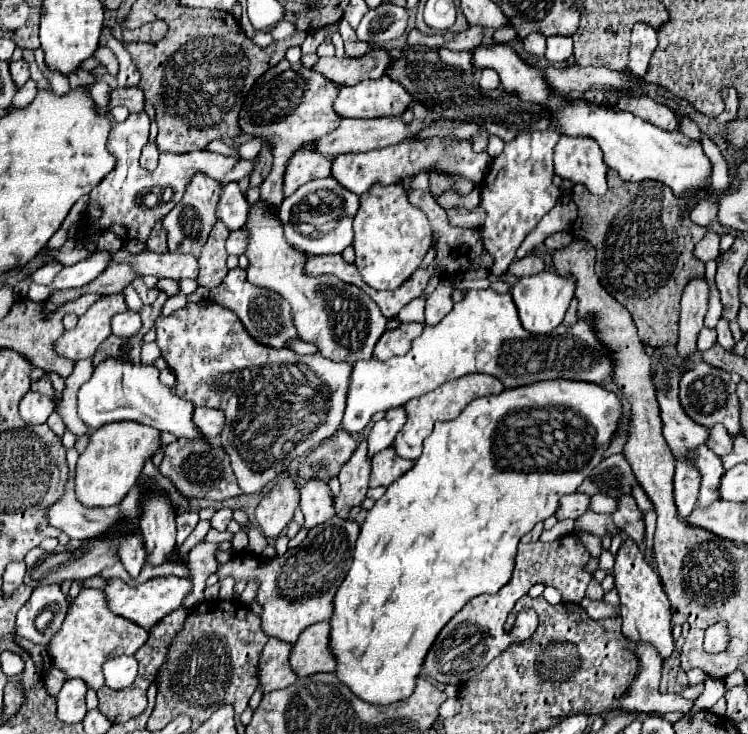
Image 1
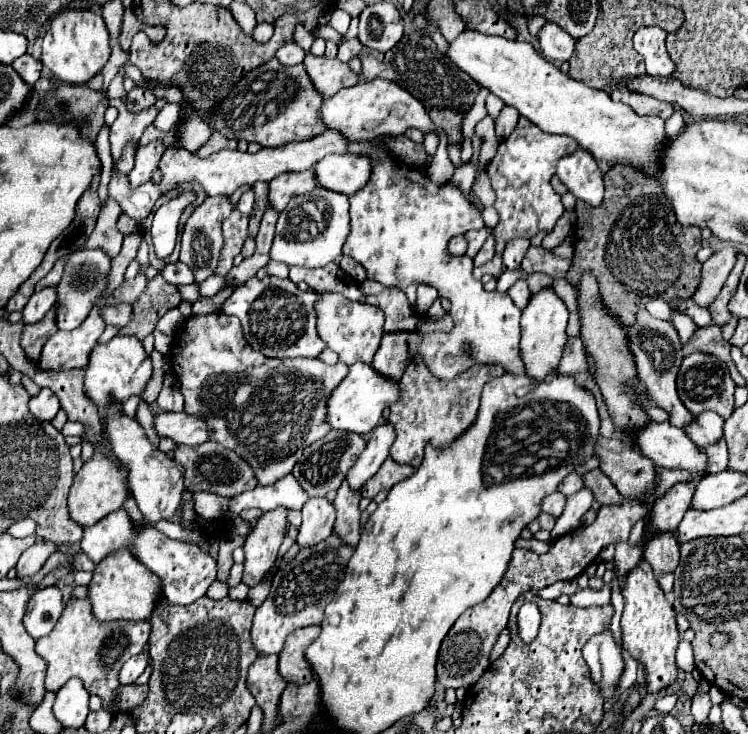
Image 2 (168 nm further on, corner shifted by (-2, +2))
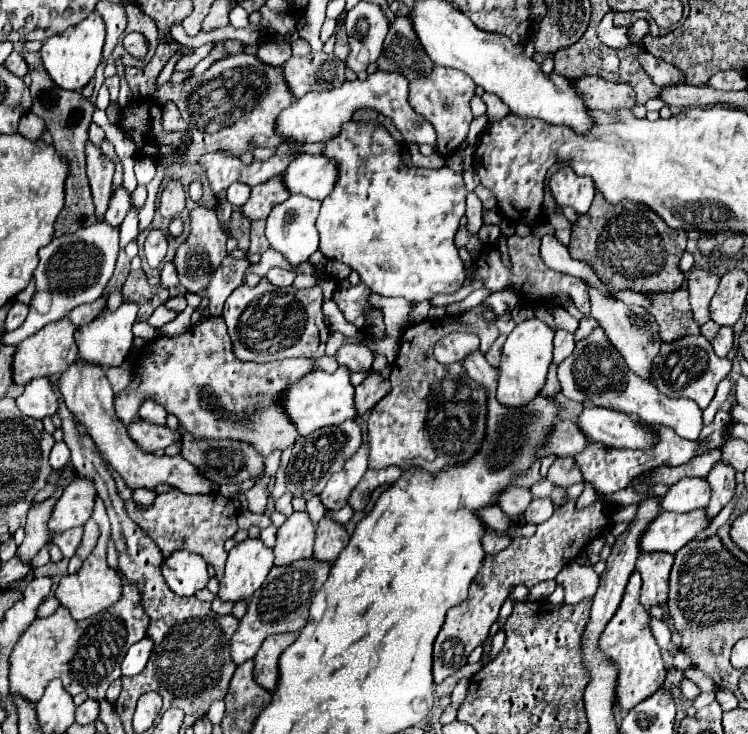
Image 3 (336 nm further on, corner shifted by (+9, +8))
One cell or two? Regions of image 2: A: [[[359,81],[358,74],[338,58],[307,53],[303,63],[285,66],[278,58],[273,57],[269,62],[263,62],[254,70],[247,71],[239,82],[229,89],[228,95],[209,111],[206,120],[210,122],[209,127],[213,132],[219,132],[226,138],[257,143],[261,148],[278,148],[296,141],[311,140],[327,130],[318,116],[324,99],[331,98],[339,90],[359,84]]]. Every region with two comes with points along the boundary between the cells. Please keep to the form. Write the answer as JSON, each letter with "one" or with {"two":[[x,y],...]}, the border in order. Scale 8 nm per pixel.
{"A":{"two":[[303,63],[303,68],[309,77],[311,85],[324,98]]}}

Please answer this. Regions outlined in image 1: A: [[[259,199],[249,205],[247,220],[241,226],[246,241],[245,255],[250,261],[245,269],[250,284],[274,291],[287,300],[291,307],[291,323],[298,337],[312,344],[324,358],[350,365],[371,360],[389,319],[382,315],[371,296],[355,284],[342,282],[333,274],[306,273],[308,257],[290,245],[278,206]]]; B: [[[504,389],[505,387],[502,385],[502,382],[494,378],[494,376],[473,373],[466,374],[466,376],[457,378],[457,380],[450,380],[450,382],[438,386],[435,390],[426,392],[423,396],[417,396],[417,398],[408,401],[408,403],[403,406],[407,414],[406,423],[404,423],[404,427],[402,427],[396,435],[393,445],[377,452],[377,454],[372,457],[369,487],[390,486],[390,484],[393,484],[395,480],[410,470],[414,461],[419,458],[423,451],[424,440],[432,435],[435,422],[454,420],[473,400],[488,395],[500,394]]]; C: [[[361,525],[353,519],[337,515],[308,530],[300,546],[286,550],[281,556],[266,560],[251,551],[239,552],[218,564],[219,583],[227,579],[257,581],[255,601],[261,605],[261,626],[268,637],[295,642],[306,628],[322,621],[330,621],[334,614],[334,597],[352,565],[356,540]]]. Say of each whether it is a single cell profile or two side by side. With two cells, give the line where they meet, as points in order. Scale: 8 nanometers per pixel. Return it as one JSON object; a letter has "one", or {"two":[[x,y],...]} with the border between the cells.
{"A":"one","B":{"two":[[393,444],[395,451],[400,456],[413,461]]},"C":"one"}

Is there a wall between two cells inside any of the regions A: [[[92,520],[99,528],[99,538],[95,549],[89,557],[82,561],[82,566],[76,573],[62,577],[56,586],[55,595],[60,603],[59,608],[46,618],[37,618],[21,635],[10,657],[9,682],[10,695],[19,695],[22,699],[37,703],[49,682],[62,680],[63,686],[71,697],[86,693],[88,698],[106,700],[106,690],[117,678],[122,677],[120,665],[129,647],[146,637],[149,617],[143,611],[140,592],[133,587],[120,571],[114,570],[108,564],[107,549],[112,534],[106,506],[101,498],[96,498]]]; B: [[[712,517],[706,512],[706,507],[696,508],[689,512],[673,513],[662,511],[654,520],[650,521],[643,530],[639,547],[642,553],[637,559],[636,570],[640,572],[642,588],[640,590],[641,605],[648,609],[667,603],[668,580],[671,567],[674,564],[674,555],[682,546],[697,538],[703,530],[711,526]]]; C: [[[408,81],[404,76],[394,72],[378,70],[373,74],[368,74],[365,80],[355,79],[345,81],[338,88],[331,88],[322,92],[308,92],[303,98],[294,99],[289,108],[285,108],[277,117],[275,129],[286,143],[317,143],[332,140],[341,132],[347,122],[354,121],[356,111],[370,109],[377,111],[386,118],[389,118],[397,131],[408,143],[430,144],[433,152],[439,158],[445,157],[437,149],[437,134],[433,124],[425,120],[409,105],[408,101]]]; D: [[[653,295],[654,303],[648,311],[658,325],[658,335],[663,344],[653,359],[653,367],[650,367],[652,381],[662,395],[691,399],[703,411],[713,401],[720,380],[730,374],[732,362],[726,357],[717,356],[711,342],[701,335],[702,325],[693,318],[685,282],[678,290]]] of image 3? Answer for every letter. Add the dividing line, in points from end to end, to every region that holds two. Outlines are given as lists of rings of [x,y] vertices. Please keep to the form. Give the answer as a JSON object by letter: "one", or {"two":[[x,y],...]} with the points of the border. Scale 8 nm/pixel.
{"A":{"two":[[122,577],[120,597],[89,617],[75,619],[64,606],[60,606]]},"B":{"two":[[642,552],[664,551],[674,554]]},"C":"one","D":{"two":[[700,335],[687,334],[669,342],[663,342]]}}

